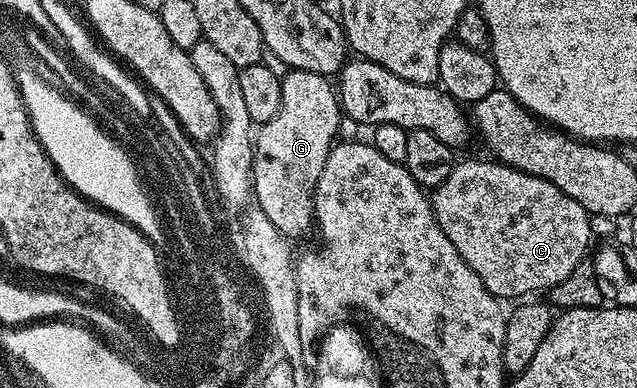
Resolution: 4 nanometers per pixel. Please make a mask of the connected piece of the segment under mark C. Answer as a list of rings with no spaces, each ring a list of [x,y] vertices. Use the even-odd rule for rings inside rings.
[[[492,158],[484,159],[454,163],[451,174],[447,174],[447,182],[440,184],[432,193],[433,213],[443,234],[451,238],[451,246],[455,246],[463,262],[467,262],[467,266],[479,274],[483,286],[487,286],[491,295],[525,298],[552,289],[563,282],[590,251],[589,212],[583,210],[575,198],[567,198],[559,186],[538,176],[508,168]]]

